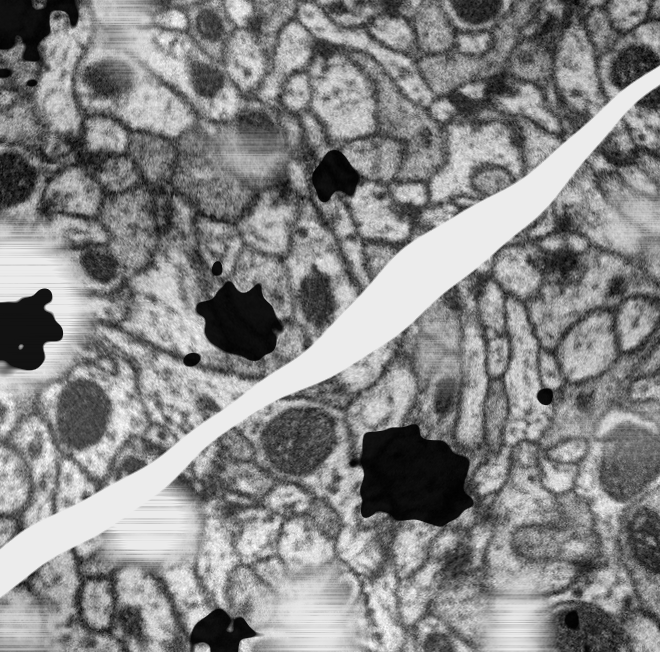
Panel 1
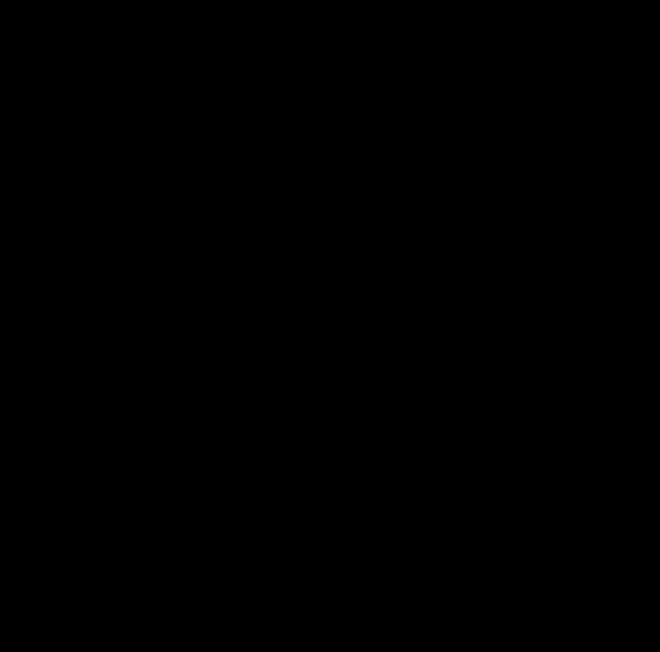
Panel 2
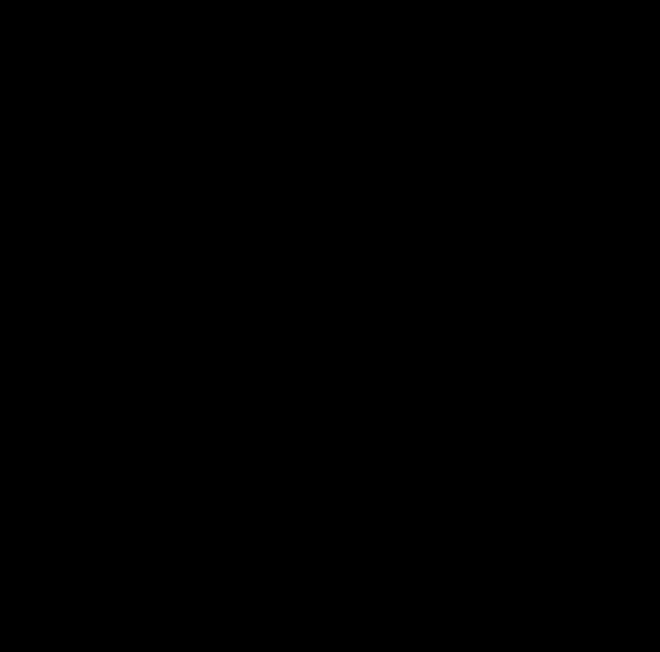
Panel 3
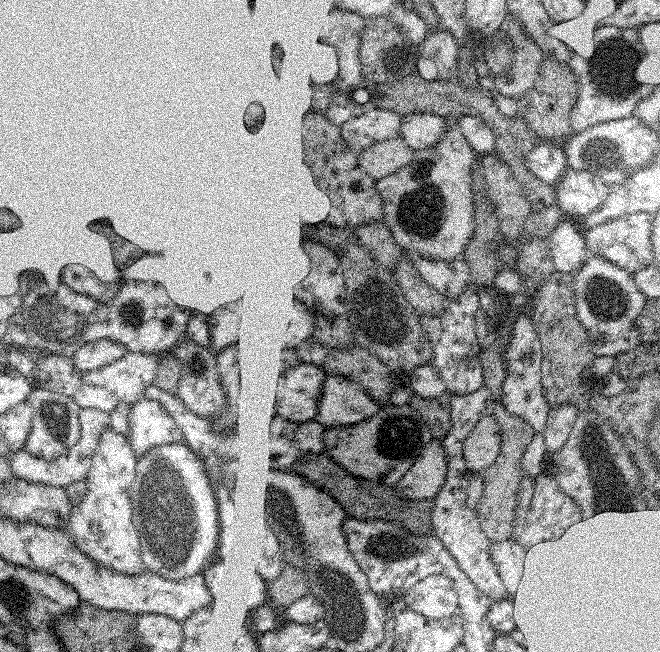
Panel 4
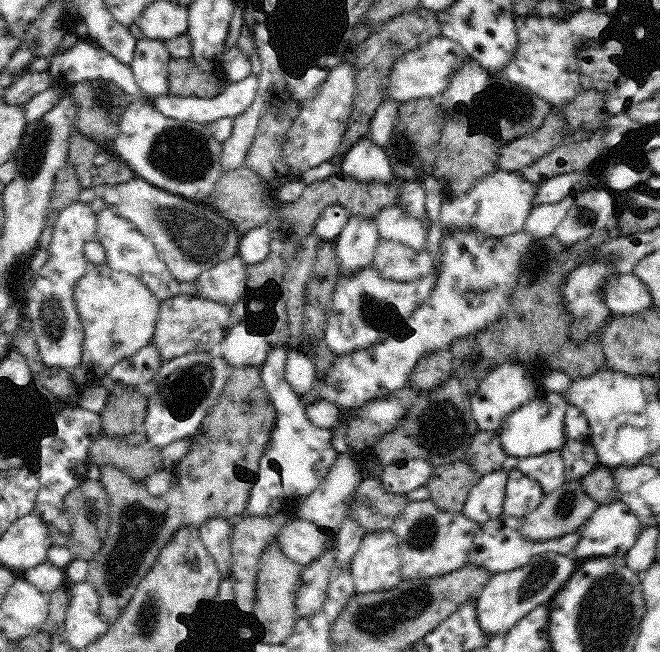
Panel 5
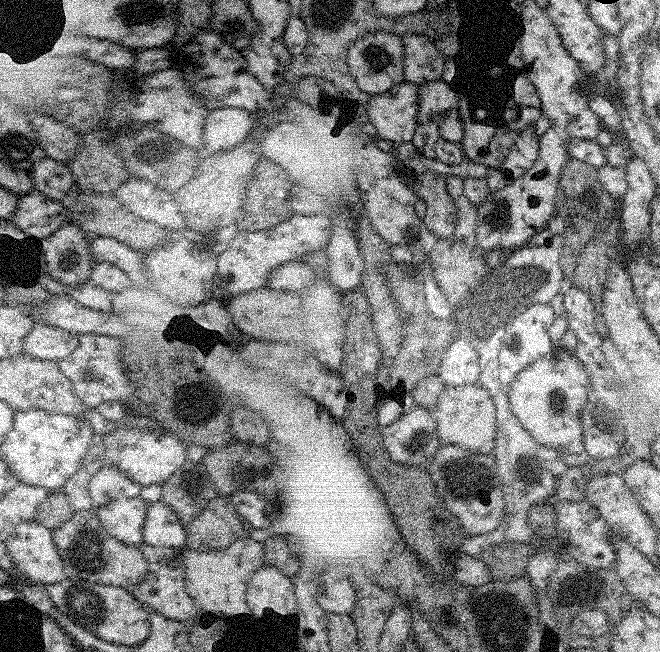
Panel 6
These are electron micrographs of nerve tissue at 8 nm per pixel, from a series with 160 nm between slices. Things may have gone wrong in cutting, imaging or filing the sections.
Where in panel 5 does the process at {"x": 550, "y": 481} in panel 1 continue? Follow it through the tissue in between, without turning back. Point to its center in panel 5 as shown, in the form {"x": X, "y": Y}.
{"x": 216, "y": 535}

